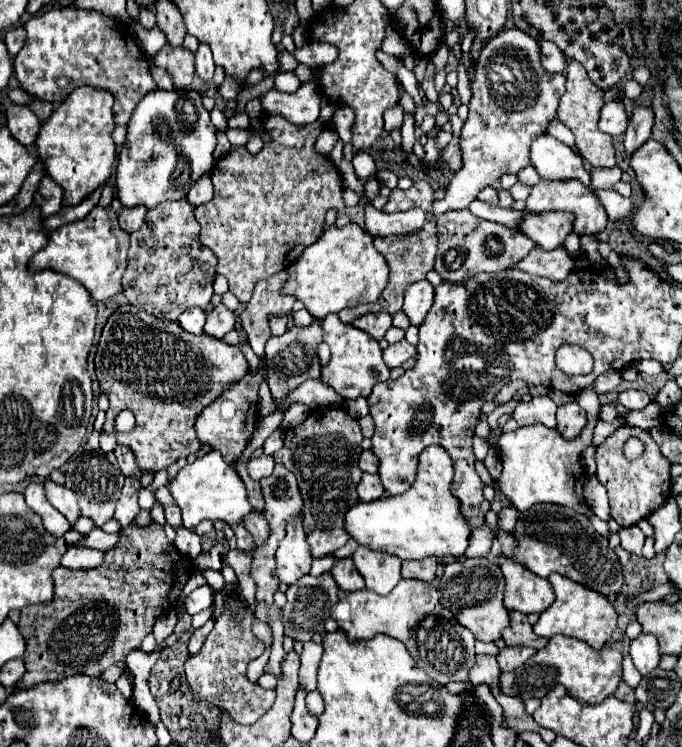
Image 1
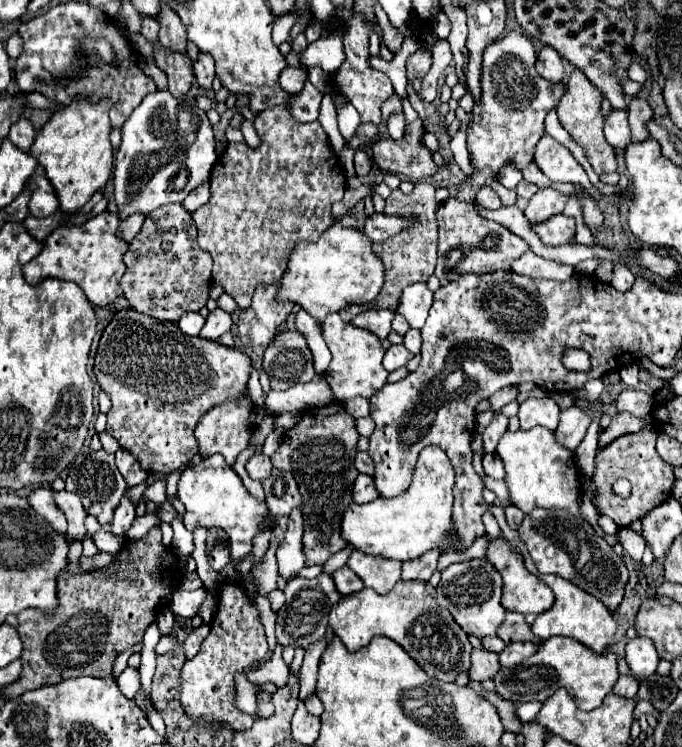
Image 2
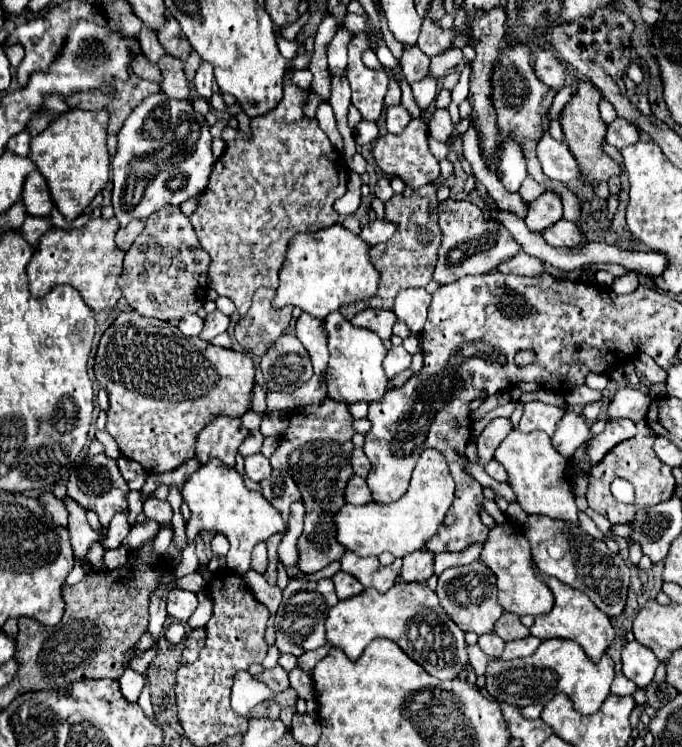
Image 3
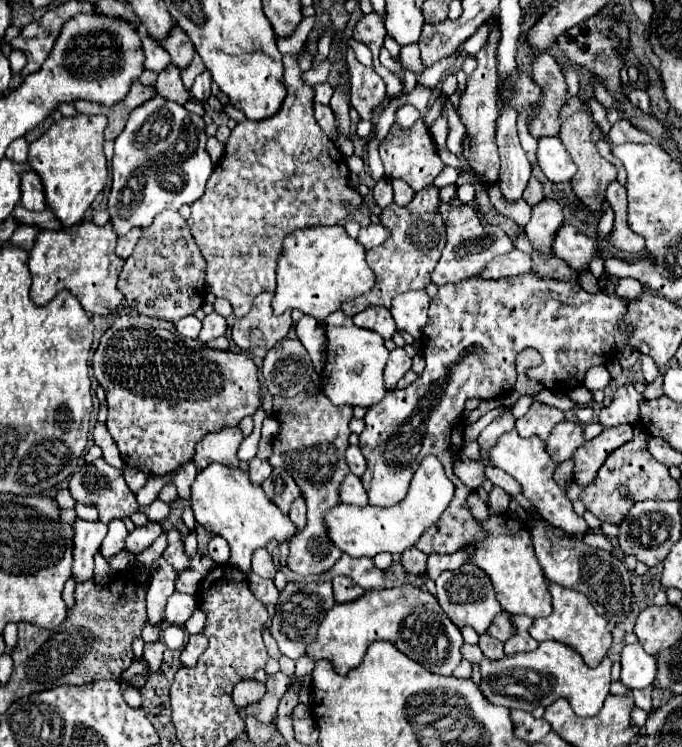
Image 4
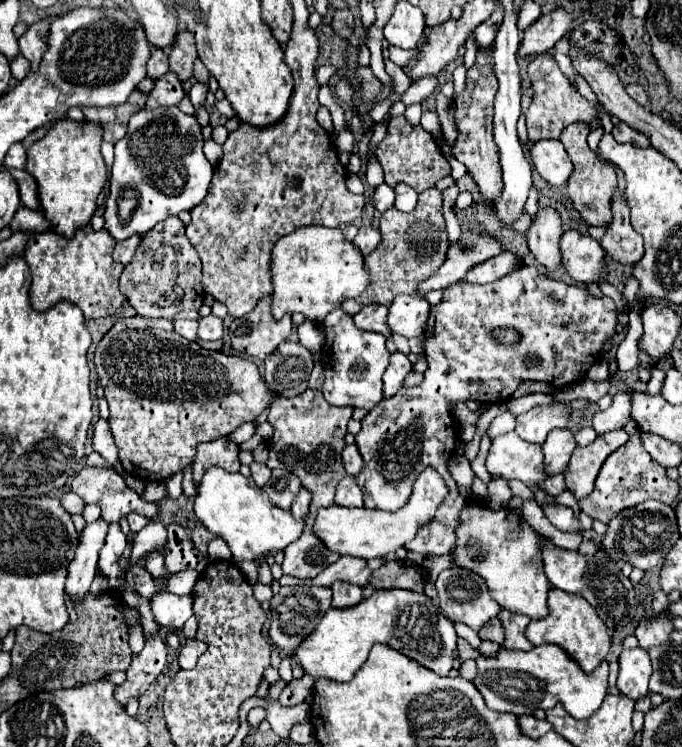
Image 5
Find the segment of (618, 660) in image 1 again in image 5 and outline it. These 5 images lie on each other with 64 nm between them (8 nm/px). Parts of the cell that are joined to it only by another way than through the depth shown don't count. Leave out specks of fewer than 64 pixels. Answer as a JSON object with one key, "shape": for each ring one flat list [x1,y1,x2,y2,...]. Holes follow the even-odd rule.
{"shape":[[542,644,530,652,502,648,500,654,492,658,480,656,476,660,478,676,474,684,484,696,488,708,498,712,532,714,538,708,548,710,556,702,562,702,570,716,588,718,602,706,602,700,608,694,608,662,604,660,596,670,586,674,580,664,566,654,568,652,556,644]]}

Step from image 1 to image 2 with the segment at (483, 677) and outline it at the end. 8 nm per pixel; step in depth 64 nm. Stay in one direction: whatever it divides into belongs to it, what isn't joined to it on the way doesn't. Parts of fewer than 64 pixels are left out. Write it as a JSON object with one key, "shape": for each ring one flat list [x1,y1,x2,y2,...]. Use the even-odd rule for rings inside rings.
{"shape":[[488,650,472,652,472,666,468,670,470,682,482,682,482,680,494,678,498,670,500,670,500,664,498,664,496,652,488,652]]}

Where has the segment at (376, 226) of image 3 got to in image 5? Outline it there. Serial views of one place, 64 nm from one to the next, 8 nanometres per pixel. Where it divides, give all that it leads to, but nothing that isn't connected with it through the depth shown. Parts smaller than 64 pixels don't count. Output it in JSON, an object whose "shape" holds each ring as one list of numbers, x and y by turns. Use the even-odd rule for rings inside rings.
{"shape":[[364,226,364,228,360,228,358,236,356,236,352,242,360,248,362,254,368,254,368,252,372,252,372,250,380,244,380,240,382,240,382,234,380,234,378,228,374,228,374,226]]}

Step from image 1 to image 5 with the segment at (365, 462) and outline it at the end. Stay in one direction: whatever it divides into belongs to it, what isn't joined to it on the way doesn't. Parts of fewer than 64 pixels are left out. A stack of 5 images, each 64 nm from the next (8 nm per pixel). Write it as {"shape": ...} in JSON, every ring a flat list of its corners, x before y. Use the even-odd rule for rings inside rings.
{"shape":[[346,446,344,448,342,462,344,462,344,468,346,468,348,474,358,476,358,472,362,470,362,456,360,456,360,452,358,452,356,446]]}

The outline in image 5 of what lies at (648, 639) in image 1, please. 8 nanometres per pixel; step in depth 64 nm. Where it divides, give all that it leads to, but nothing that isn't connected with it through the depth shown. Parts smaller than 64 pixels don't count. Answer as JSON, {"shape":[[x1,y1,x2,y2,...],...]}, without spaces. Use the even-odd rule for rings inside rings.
{"shape":[[624,648,620,654,620,674,618,688,630,698,640,698,648,694,648,680,652,676,652,662,644,648]]}

